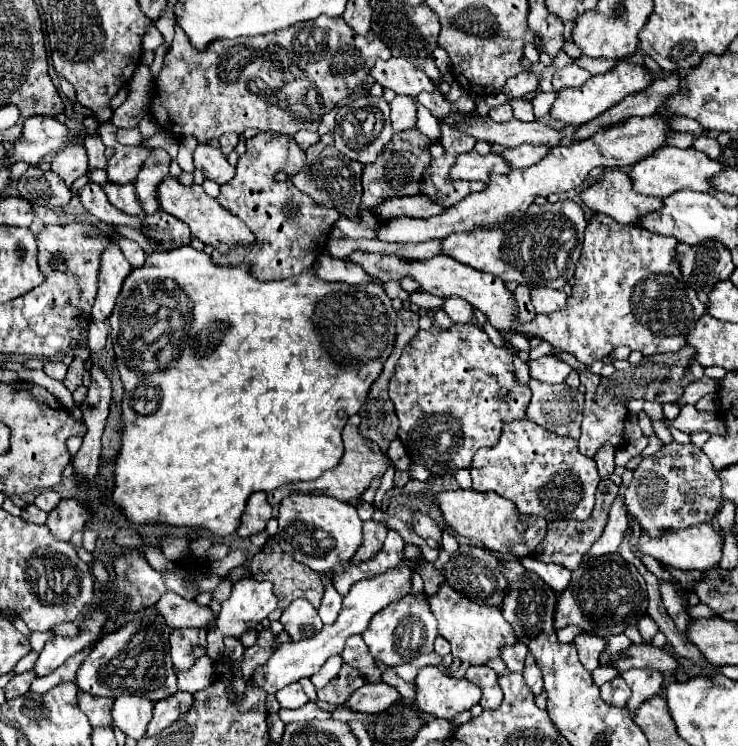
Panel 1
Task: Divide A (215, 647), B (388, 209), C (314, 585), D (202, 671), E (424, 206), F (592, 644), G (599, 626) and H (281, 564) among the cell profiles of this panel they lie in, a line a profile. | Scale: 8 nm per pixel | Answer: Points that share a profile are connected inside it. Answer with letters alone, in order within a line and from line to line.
A
B E
C H
D
F
G

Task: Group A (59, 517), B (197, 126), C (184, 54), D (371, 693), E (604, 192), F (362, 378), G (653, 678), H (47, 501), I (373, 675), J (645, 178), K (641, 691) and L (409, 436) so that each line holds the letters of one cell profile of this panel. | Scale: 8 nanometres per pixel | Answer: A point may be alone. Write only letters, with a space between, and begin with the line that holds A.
A
B C
D
E
F
G K
H
I
J
L

